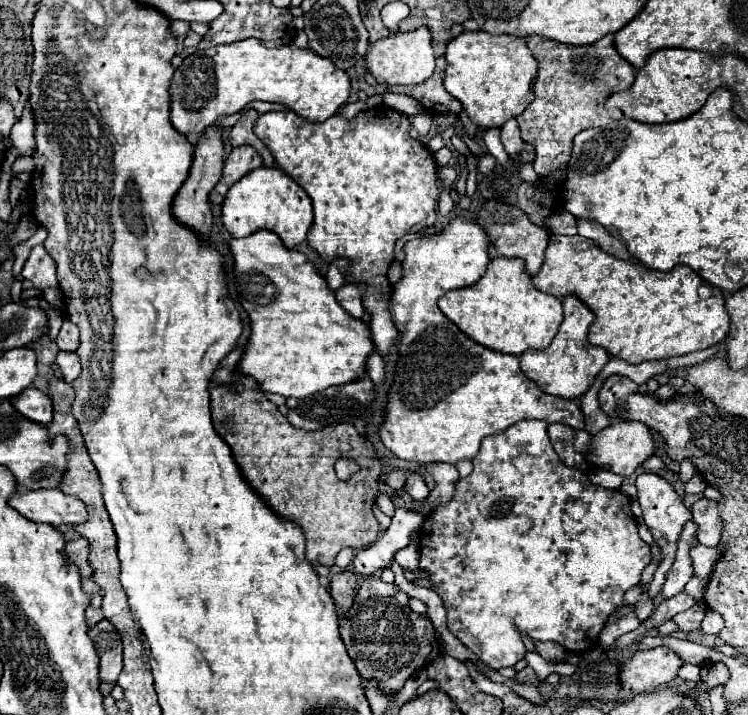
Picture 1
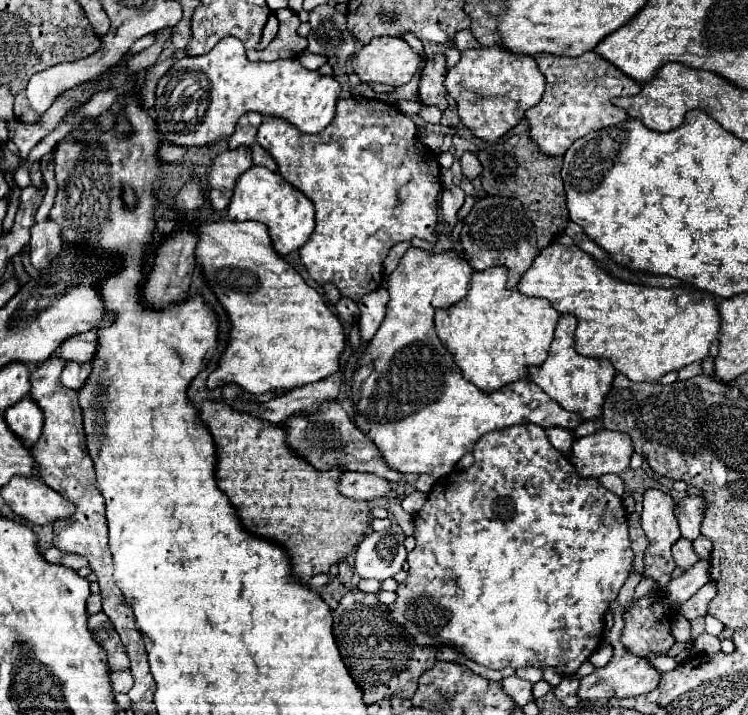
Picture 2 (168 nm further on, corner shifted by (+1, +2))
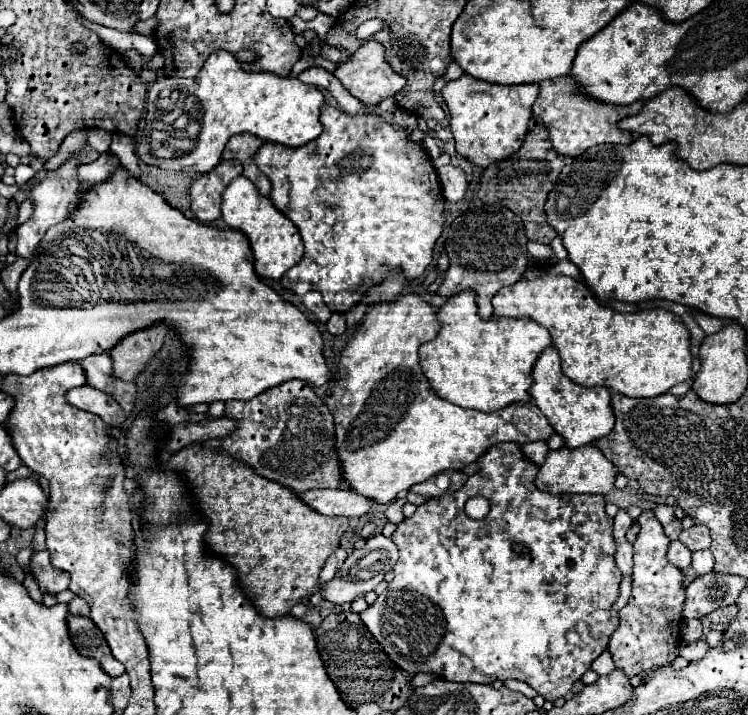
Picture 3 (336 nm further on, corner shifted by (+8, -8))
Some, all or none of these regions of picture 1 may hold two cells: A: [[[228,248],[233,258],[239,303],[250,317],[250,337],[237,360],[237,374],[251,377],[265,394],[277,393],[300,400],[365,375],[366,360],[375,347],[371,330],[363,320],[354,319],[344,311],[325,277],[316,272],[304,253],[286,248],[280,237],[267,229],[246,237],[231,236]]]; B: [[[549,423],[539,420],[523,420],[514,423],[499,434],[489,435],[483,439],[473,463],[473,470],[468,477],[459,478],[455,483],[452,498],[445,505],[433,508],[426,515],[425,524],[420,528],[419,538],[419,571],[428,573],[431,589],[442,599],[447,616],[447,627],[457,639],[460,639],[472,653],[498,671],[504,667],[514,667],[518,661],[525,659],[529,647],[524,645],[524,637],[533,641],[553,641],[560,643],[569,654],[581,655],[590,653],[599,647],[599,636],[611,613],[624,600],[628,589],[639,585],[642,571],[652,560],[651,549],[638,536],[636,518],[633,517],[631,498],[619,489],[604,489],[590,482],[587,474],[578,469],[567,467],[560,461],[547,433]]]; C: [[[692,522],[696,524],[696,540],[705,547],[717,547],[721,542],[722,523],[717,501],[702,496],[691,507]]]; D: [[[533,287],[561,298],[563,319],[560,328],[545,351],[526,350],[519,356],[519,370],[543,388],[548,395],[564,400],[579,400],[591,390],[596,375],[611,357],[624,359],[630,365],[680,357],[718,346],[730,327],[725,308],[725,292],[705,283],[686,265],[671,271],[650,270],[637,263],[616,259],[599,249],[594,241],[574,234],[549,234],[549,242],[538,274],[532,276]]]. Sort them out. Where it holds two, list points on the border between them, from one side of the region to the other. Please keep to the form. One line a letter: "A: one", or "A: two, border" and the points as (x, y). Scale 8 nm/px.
A: one
B: one
C: one
D: two, border (561, 298), (573, 294), (593, 312), (586, 339), (601, 346), (611, 356)

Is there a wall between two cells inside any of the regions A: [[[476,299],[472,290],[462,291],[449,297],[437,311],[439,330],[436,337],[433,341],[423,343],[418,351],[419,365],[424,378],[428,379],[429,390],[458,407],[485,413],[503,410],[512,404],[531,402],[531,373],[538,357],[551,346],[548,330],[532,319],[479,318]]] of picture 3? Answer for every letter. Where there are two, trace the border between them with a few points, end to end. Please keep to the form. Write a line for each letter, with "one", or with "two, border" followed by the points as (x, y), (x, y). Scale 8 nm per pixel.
A: one

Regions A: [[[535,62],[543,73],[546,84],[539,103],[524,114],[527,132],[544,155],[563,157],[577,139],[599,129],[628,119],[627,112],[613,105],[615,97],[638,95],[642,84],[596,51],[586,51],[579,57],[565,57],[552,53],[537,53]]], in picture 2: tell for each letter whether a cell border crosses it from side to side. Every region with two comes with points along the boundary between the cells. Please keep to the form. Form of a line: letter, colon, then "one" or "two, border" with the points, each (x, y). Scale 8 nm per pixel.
A: one

